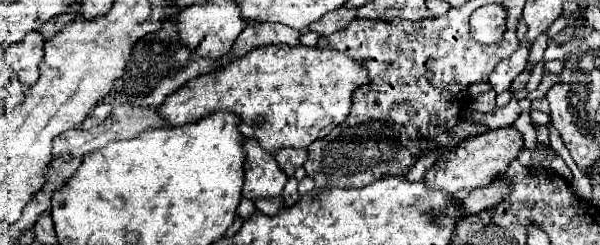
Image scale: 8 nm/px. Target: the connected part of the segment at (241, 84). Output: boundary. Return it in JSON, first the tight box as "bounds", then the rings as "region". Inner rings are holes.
{"bounds":[157,44,367,154],"region":[[[271,44],[251,50],[213,74],[185,82],[165,98],[157,112],[167,126],[195,124],[219,110],[233,112],[241,118],[239,132],[257,140],[265,152],[273,154],[281,148],[307,148],[313,140],[325,138],[347,118],[353,90],[367,82],[365,68],[343,52]]]}

